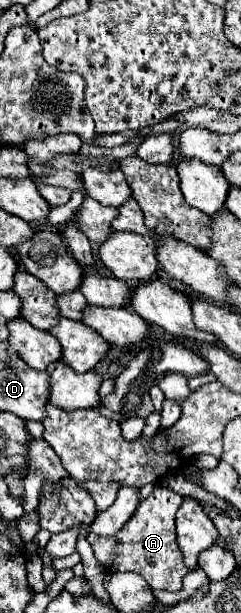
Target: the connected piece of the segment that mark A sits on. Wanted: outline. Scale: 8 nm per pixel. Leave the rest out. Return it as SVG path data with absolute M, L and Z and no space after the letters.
M157 485L117 535L103 537L103 535L89 533L87 541L91 543L93 553L97 561L105 567L105 571L111 571L111 573L133 571L145 577L153 589L181 591L183 577L189 571L183 563L183 553L179 551L175 541L175 513L181 501L183 497L179 493Z

